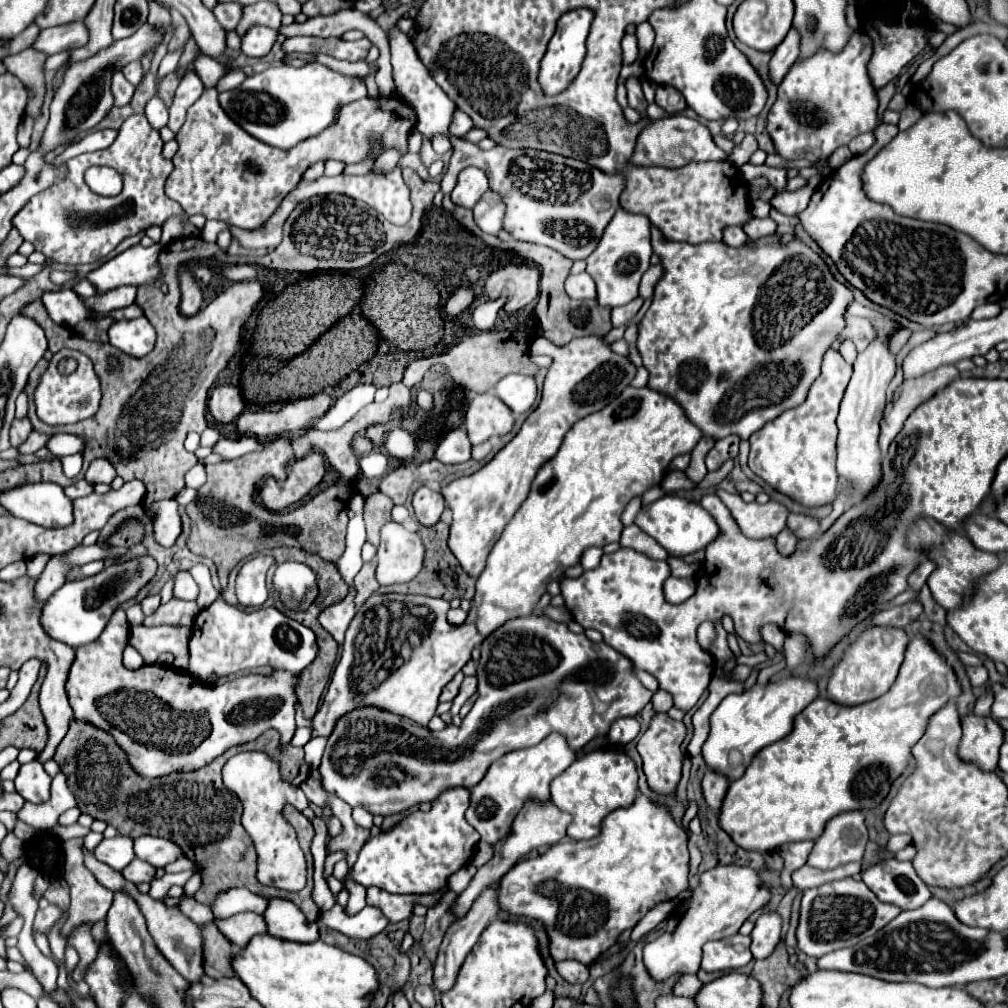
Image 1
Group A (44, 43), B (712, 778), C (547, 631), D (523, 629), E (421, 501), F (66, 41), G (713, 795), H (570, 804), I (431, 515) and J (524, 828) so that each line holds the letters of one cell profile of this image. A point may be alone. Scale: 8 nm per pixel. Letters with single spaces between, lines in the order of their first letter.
A F
B G
C D
E I
H
J

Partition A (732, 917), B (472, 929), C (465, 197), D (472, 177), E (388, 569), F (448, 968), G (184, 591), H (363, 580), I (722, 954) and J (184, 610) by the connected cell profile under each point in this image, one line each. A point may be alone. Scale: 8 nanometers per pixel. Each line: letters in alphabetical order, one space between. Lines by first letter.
A
B F
C D
E
G
H
I
J

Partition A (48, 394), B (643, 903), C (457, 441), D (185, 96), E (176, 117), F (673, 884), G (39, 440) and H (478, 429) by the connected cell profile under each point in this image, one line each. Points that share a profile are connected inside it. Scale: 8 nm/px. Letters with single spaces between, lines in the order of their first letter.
A
B F
C
D E
G
H

